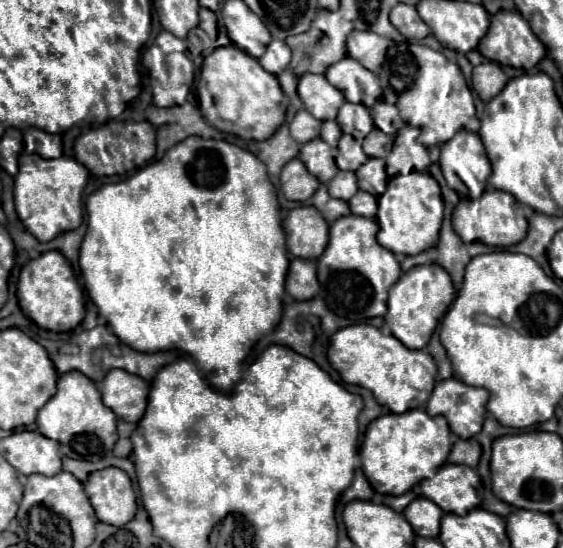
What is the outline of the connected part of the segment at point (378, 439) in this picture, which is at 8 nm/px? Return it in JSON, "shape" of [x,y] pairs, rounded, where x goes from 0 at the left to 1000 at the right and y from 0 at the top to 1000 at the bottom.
{"shape":[[[725,748],[721,755],[682,755],[661,766],[647,792],[639,821],[643,858],[675,901],[710,905],[746,876],[767,872],[792,843],[803,816],[801,785],[789,759],[760,759],[753,748]]]}

